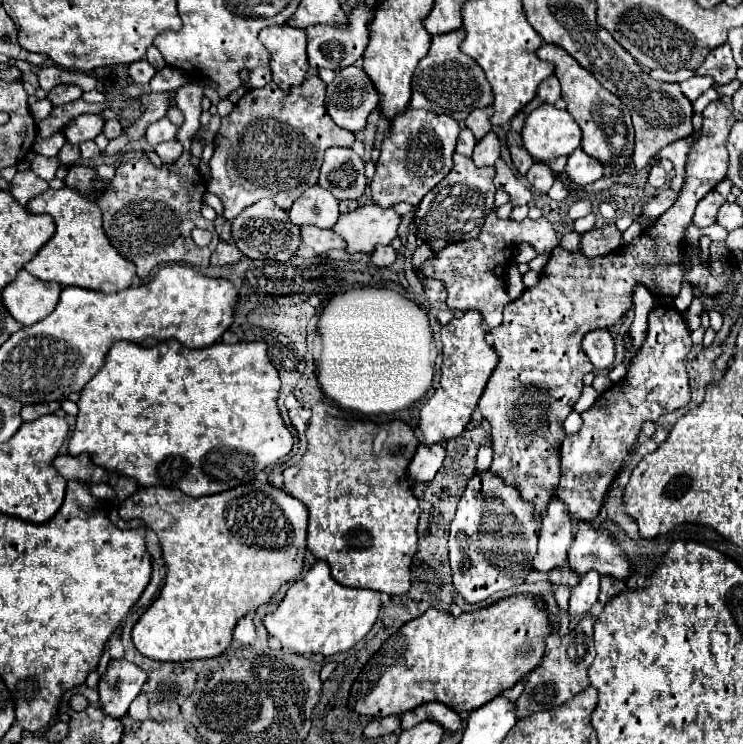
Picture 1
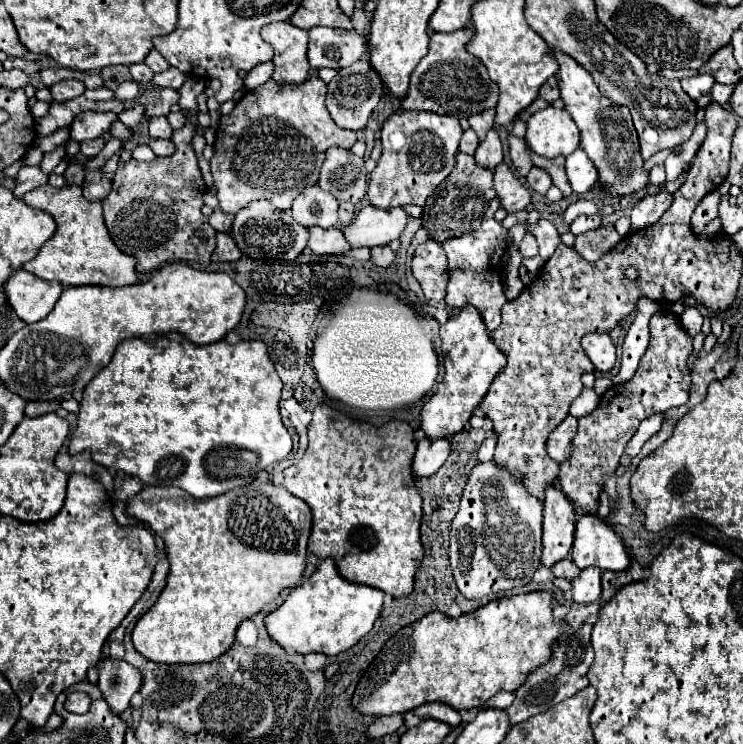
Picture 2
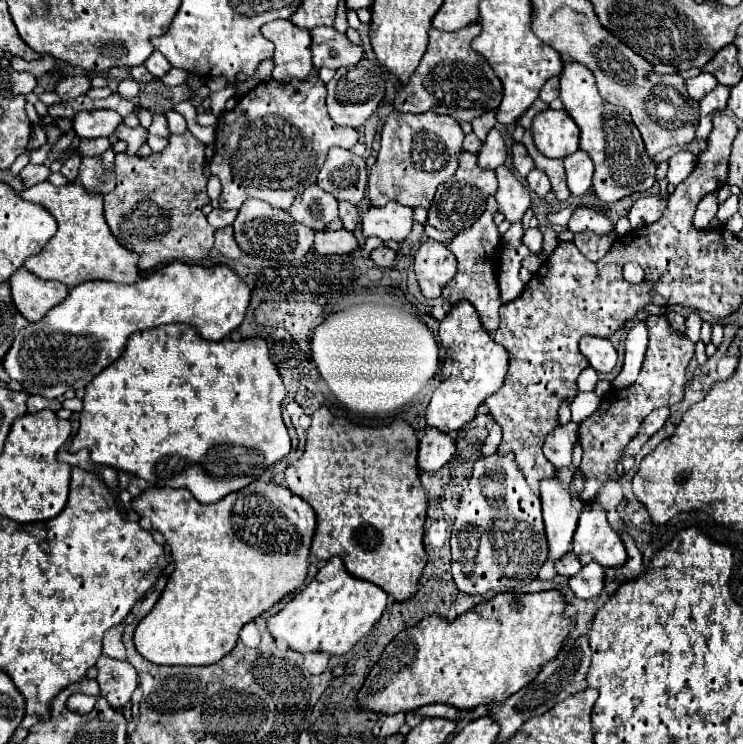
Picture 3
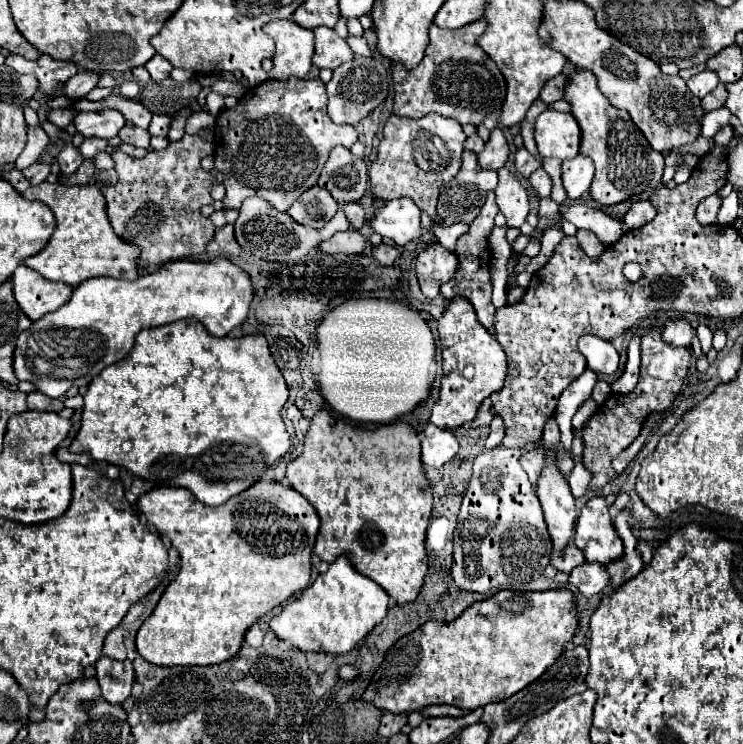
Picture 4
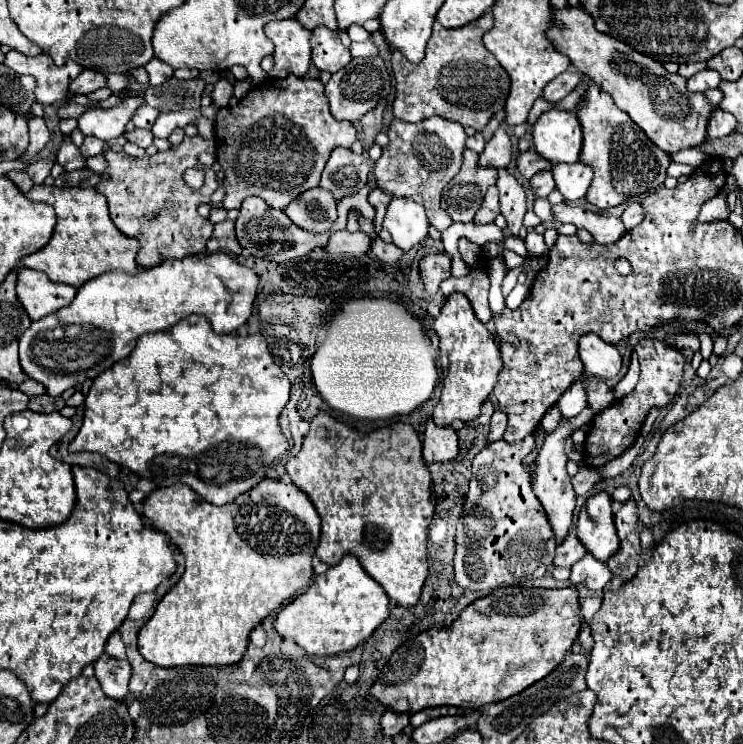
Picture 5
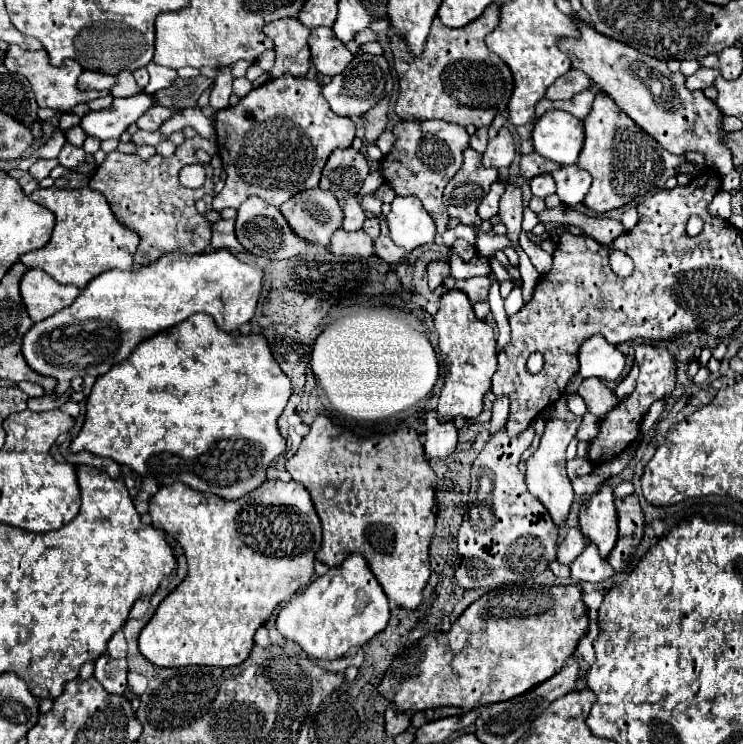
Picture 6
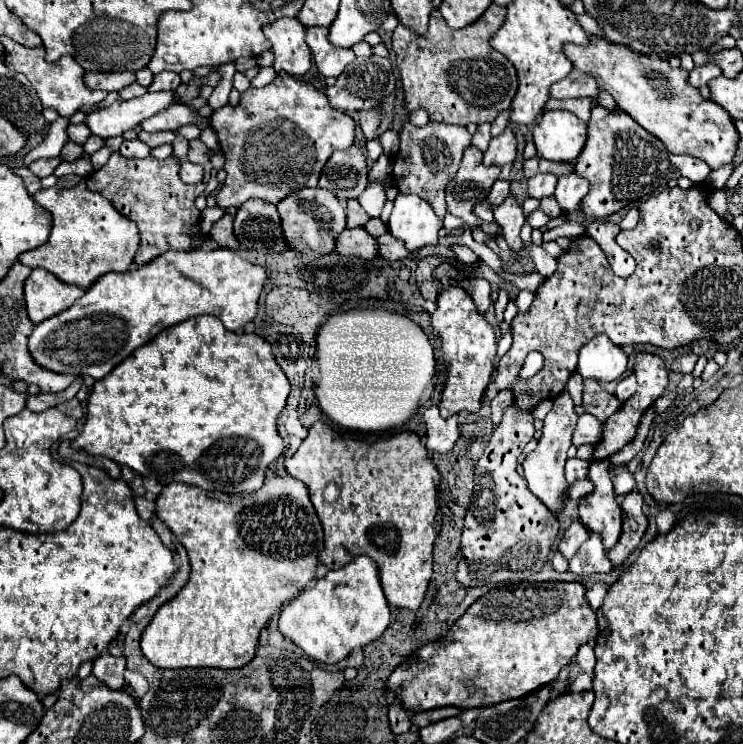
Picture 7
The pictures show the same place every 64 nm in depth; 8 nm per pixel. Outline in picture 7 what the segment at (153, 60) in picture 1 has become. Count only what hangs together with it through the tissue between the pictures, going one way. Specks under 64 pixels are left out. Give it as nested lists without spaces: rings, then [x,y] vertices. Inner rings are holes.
[[[158,72],[152,78],[152,84],[148,86],[148,92],[160,92],[160,90],[174,90],[180,84],[180,76],[176,72]]]

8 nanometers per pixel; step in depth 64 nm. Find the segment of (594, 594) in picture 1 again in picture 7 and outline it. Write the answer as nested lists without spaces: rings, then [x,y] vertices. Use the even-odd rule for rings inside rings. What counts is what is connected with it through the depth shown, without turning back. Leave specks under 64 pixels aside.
[[[590,534],[590,538],[582,544],[582,548],[570,560],[570,572],[584,578],[594,574],[608,574],[610,570],[612,570],[612,564],[604,552],[604,546],[598,534]]]

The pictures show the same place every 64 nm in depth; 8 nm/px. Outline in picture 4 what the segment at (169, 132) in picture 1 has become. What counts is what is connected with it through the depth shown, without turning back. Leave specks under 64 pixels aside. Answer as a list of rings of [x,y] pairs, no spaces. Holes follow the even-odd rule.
[[[154,114],[148,132],[152,136],[166,136],[166,114]]]

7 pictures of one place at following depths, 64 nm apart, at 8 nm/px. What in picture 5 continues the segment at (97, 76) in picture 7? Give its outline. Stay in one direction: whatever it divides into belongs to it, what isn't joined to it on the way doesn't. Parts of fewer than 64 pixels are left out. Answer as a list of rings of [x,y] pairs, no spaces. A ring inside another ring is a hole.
[[[82,70],[82,74],[76,80],[72,80],[70,92],[72,94],[90,94],[102,86],[106,86],[104,74],[94,72],[94,70]]]

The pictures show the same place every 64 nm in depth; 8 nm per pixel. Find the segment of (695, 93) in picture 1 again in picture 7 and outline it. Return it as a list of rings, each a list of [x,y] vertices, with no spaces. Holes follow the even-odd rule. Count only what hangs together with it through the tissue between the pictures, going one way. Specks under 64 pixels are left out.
[[[704,64],[704,66],[696,66],[690,76],[688,76],[688,84],[694,86],[694,88],[700,88],[700,86],[706,86],[712,78],[720,76],[722,70],[718,64]]]

